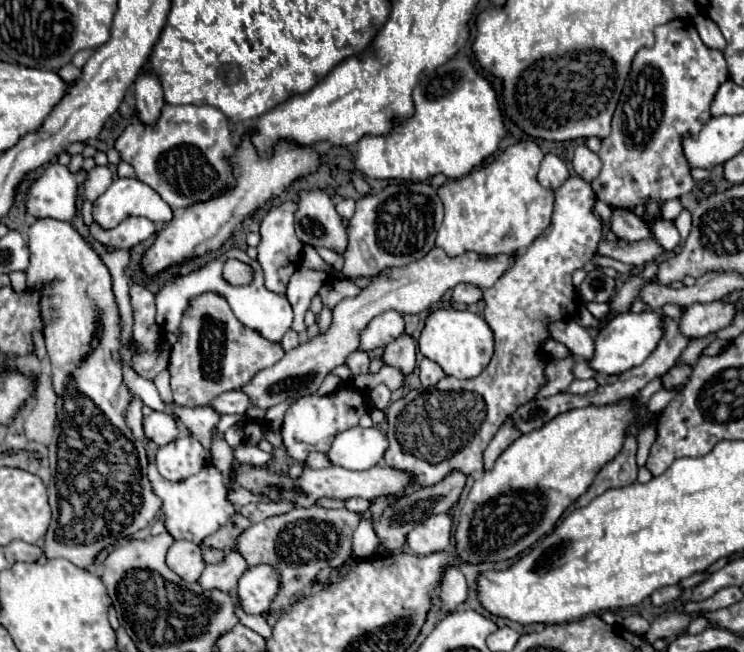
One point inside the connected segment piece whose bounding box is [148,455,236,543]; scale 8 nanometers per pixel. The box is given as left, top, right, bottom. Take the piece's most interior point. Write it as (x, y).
(194, 508)

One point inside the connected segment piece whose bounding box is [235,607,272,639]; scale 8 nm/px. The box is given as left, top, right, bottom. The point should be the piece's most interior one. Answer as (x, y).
(258, 623)

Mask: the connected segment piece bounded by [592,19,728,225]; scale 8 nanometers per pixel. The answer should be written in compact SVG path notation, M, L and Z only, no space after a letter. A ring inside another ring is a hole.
M674 19L656 27L656 45L644 47L636 53L630 75L626 79L620 103L612 117L612 133L602 141L598 151L604 167L592 181L592 189L600 201L610 209L634 211L644 203L644 221L652 225L660 219L662 203L688 195L696 181L690 175L690 165L682 153L682 139L696 137L706 121L712 119L710 103L718 87L728 79L728 65L720 51L710 49L702 43L694 23L690 19Z

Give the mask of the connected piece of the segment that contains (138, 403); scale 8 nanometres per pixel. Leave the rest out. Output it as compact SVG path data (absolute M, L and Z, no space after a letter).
M134 395L134 397L130 399L130 405L128 405L128 411L126 411L126 415L124 415L124 417L126 417L126 423L128 423L128 427L132 429L134 437L136 437L138 441L142 441L142 443L148 447L150 443L148 443L148 439L144 437L142 421L140 421L140 419L142 419L142 405L144 405L144 403L142 403L142 399Z

